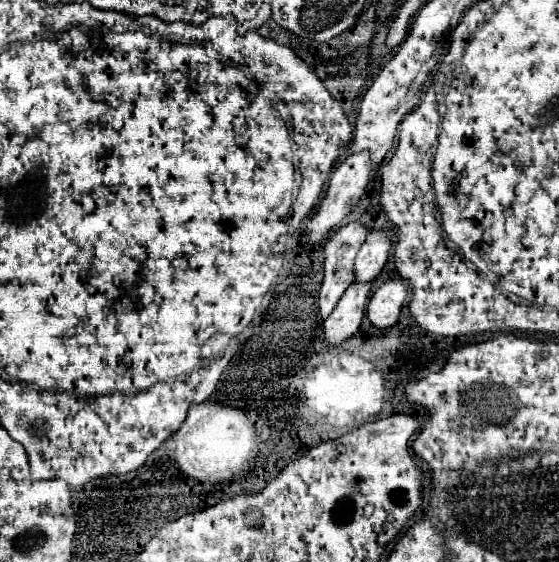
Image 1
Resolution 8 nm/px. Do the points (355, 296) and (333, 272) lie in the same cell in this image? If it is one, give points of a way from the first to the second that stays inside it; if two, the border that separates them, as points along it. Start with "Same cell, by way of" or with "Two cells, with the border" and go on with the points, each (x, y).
Two cells, with the border (323, 320), (330, 316), (330, 313), (338, 304), (346, 289), (353, 284)

